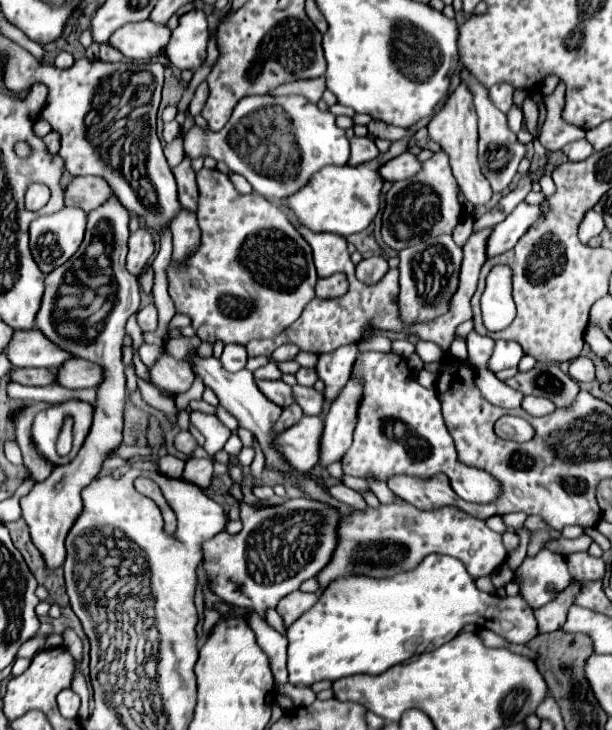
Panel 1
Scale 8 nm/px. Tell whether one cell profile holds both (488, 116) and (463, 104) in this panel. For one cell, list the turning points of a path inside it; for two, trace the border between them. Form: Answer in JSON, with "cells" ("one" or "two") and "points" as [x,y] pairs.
{"cells":"two","points":[[462,81],[469,83],[470,89],[473,91],[474,109],[477,111],[478,116],[477,158],[481,172],[489,181],[493,194]]}

